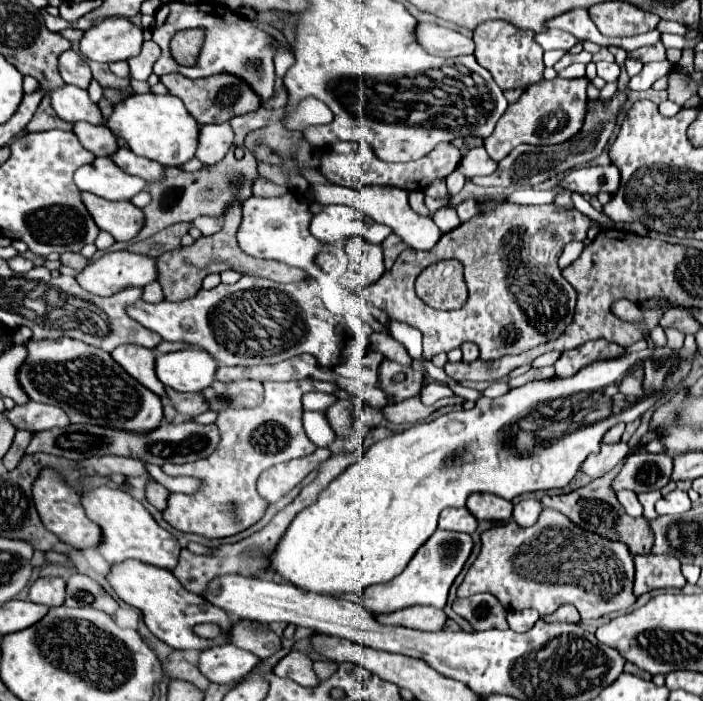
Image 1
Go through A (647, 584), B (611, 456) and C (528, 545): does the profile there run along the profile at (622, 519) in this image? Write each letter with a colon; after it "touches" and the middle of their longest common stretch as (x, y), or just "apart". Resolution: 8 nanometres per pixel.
A: touches (642, 554)
B: touches (603, 474)
C: touches (590, 530)

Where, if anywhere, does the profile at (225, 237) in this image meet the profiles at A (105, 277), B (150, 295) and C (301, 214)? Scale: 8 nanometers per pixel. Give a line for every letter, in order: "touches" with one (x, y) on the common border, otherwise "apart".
A: touches (156, 268)
B: touches (161, 288)
C: touches (262, 258)

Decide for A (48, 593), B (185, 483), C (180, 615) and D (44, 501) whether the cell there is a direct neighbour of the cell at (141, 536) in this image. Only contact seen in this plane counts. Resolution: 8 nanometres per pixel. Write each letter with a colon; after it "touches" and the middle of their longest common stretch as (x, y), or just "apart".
A: apart
B: apart
C: touches (143, 562)
D: touches (92, 520)

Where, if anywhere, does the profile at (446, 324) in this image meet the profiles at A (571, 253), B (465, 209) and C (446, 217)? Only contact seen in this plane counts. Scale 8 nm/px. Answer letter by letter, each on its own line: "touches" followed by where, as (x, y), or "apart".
A: touches (573, 241)
B: touches (472, 217)
C: touches (452, 229)

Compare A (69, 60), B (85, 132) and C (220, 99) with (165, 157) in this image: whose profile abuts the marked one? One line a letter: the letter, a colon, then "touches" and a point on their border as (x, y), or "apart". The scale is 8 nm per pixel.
A: apart
B: touches (109, 130)
C: touches (185, 107)

